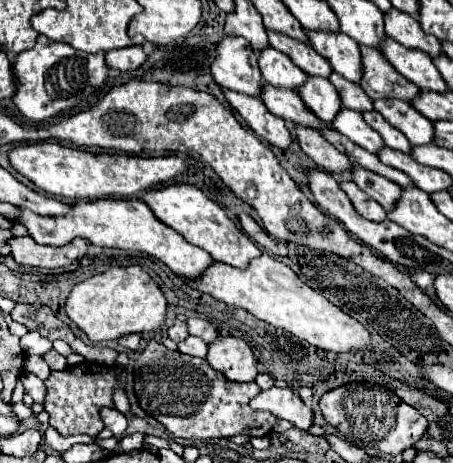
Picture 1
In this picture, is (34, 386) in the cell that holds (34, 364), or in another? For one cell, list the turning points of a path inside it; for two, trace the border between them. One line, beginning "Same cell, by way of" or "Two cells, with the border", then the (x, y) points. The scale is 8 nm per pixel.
Two cells, with the border (24, 373), (35, 374), (38, 378), (40, 378), (40, 380), (45, 381)

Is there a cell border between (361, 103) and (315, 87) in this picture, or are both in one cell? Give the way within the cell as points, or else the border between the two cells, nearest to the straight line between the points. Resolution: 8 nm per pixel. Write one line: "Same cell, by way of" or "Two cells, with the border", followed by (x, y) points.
Two cells, with the border (329, 79), (329, 81), (334, 85), (335, 91), (338, 91), (339, 99), (342, 99), (343, 107)

